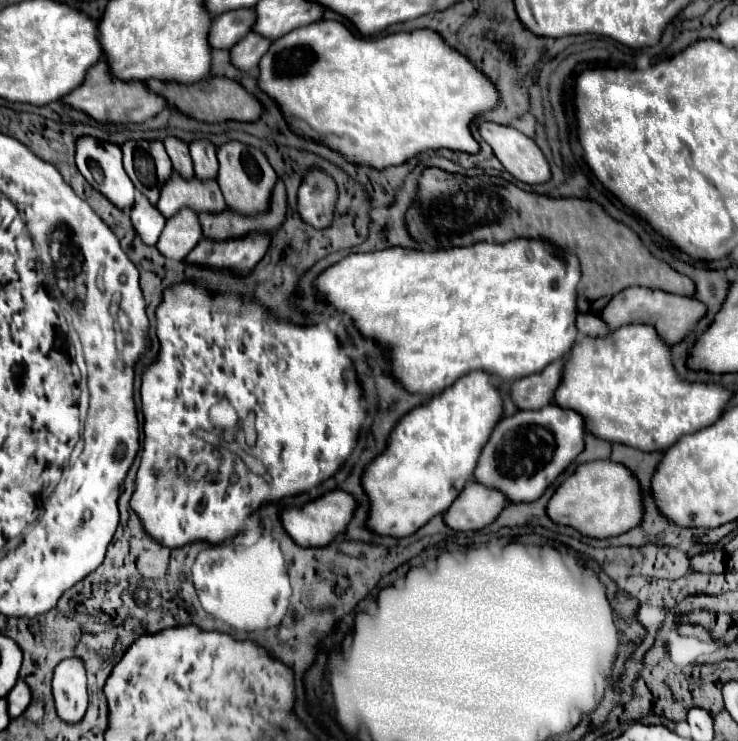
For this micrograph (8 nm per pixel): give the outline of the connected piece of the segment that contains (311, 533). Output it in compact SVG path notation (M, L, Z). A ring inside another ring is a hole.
M336 489L336 491L330 491L330 493L322 495L316 501L306 503L300 509L282 511L282 525L298 545L302 545L302 547L326 547L334 539L338 539L346 533L350 521L354 519L356 507L358 507L358 503L356 503L354 495L350 495L342 489Z

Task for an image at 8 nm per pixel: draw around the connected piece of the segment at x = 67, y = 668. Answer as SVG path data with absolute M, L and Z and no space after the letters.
M68 657L58 663L52 679L52 693L56 701L56 711L64 721L76 723L84 717L88 707L88 693L86 669L80 657Z

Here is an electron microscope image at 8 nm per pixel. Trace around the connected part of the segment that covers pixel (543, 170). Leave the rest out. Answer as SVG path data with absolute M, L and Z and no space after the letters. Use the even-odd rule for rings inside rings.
M482 123L480 135L492 145L496 157L516 179L536 185L552 177L548 159L536 141L522 131L498 123Z

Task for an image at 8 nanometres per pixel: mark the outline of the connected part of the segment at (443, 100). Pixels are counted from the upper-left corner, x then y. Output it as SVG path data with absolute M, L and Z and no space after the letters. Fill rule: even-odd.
M322 19L318 23L294 29L292 33L276 39L272 43L270 51L260 61L260 87L272 99L276 99L276 103L284 111L290 127L298 135L304 135L304 137L310 137L310 139L316 139L316 141L324 141L328 147L344 153L348 161L352 161L352 163L368 163L368 165L372 165L376 169L384 169L384 167L390 167L390 165L400 165L400 163L412 159L414 155L418 155L422 151L442 149L442 147L454 149L454 151L478 153L480 145L474 139L472 131L470 131L470 123L472 123L472 119L476 115L480 115L484 111L492 111L500 103L500 93L498 93L496 85L484 73L478 73L478 67L466 55L462 55L458 49L448 45L446 39L440 33L434 33L430 29L414 29L410 33L396 33L396 35L386 35L386 37L372 39L372 37L354 35L344 23L340 23L336 19Z

